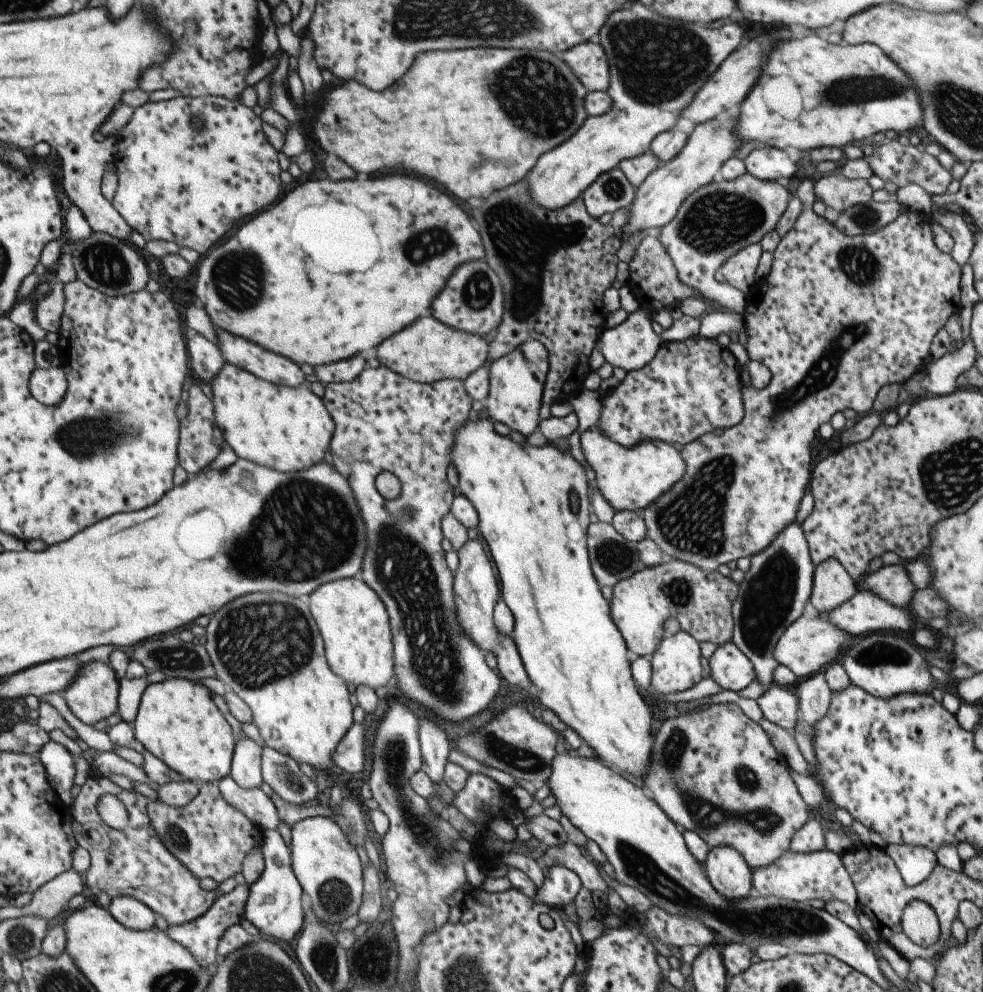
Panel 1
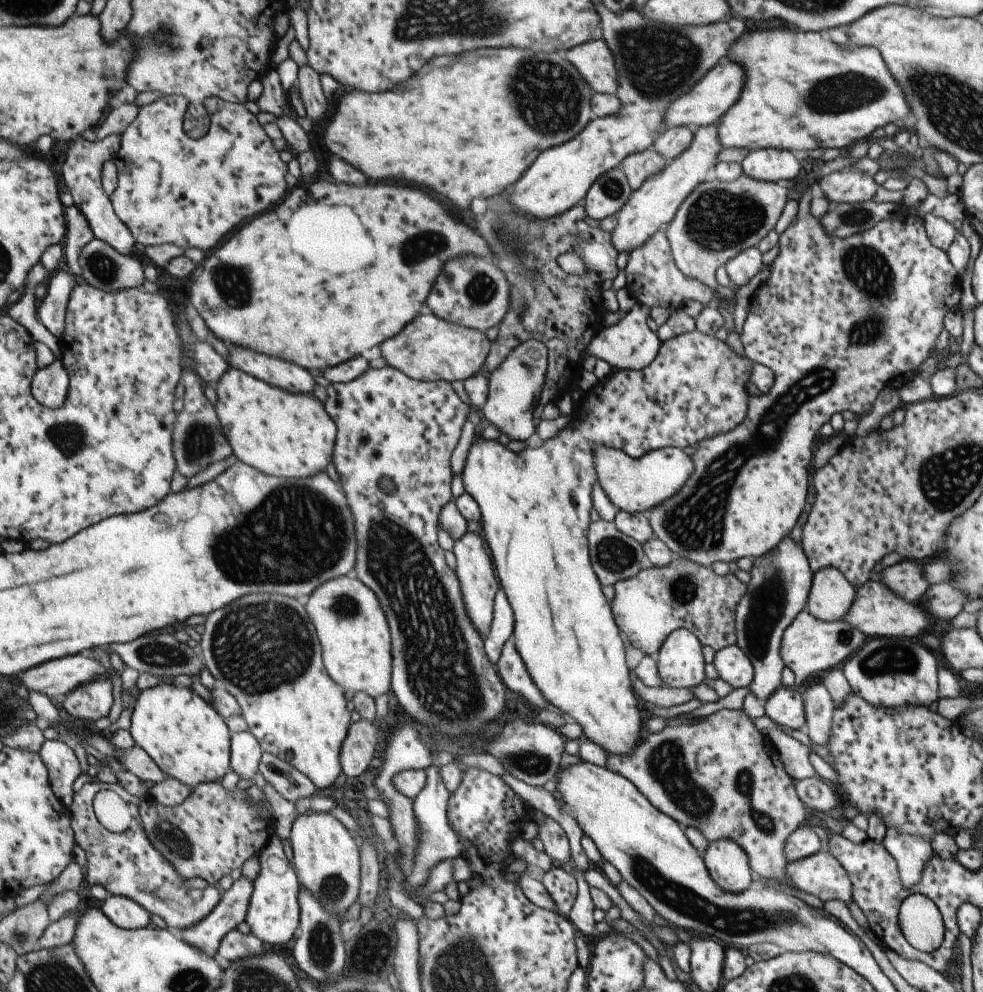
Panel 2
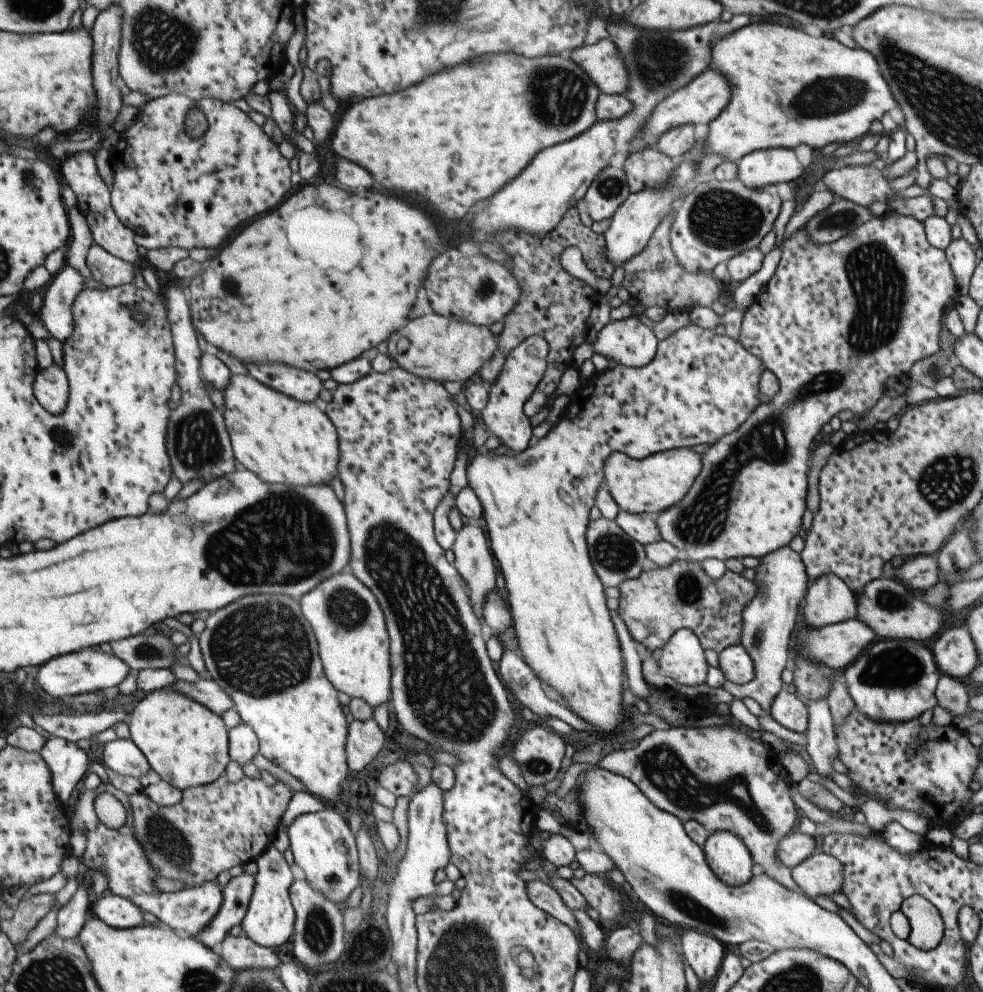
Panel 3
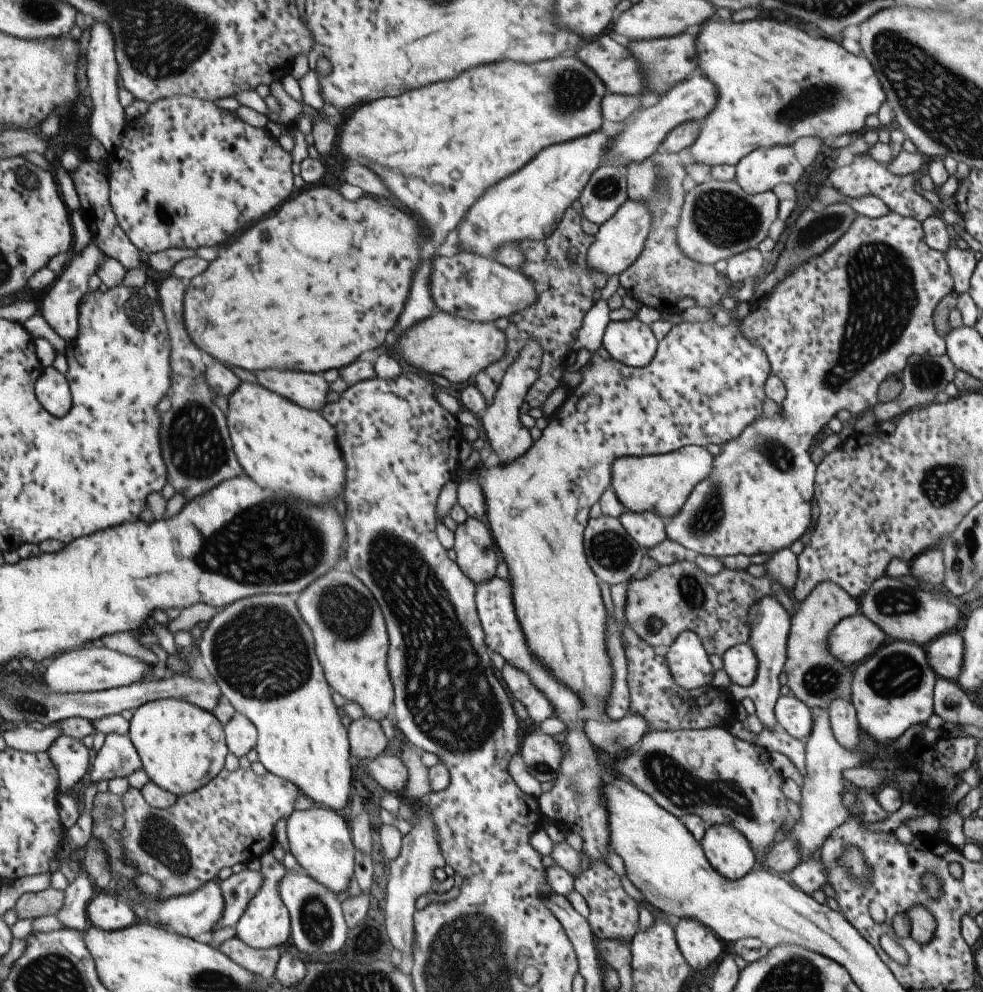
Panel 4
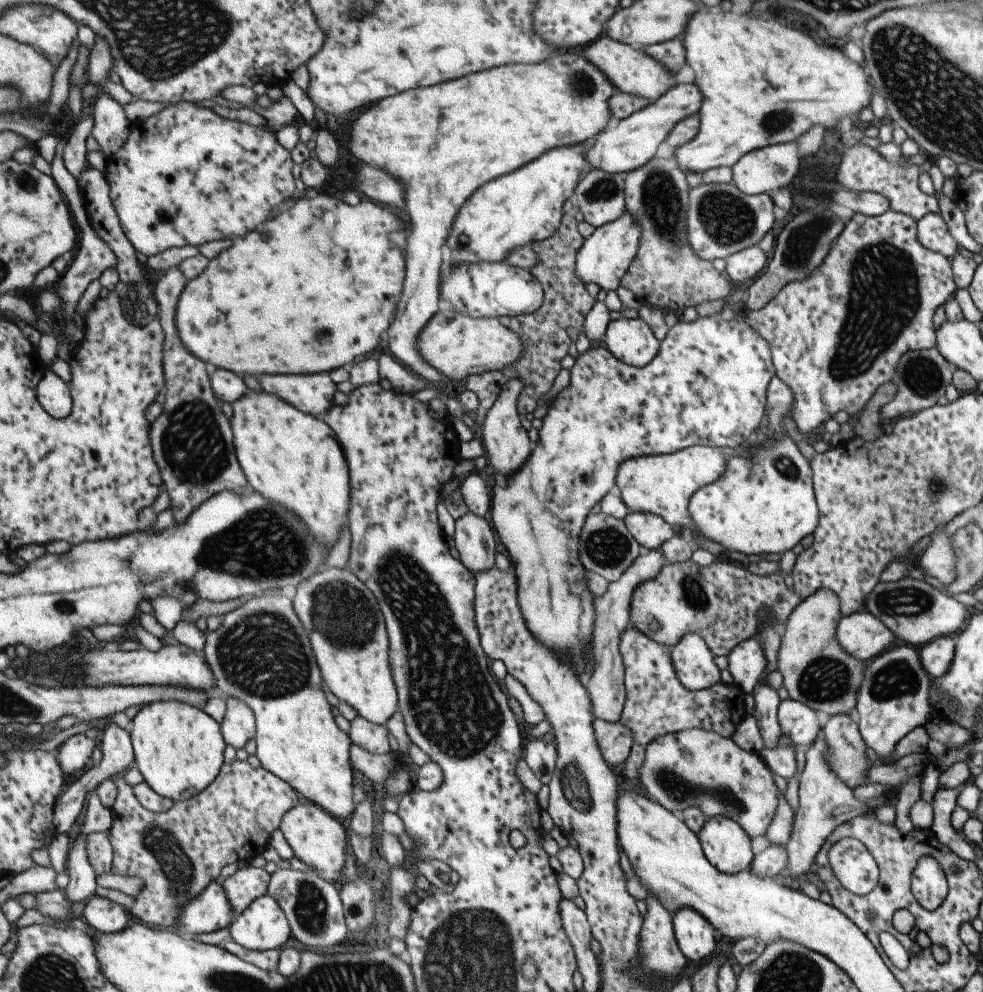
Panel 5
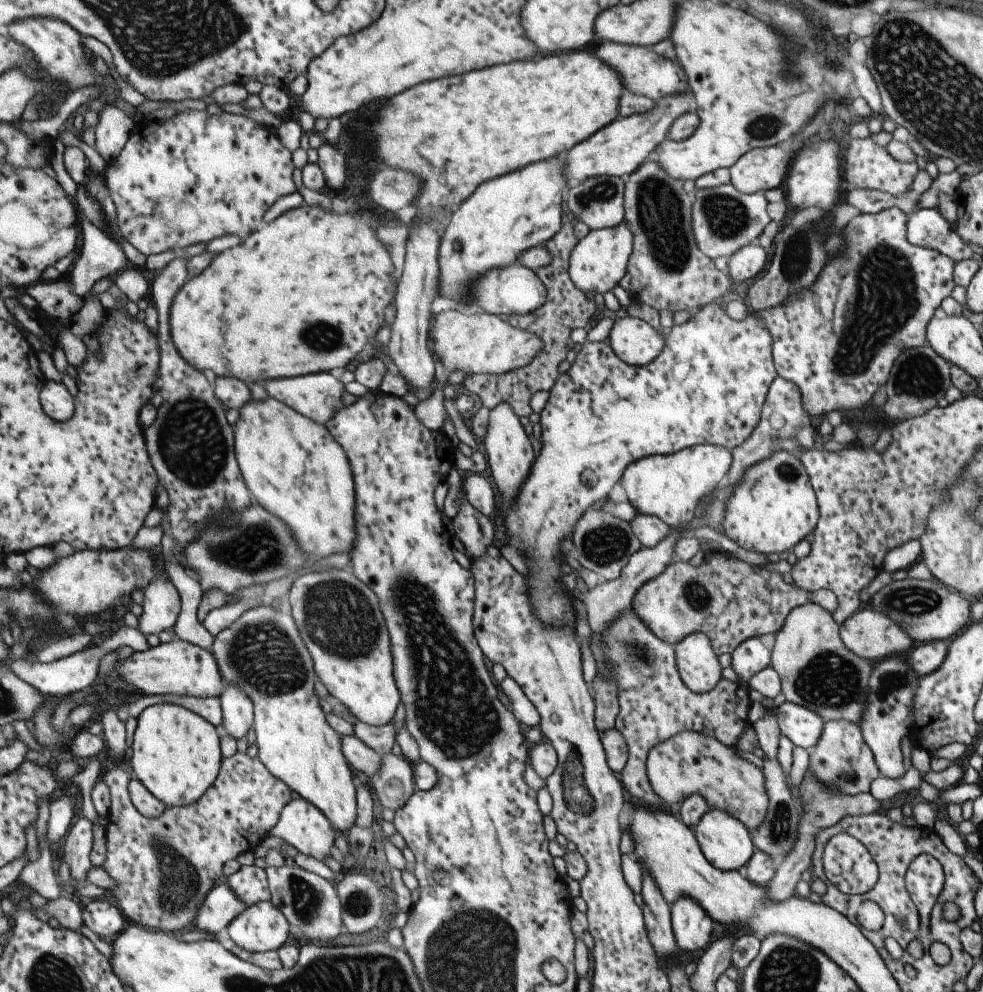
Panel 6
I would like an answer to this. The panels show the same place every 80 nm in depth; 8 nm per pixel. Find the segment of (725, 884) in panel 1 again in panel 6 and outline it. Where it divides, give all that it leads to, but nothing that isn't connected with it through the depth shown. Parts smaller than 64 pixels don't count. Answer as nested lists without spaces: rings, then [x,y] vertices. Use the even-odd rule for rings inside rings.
[[[707,810],[692,832],[705,860],[720,871],[741,871],[753,852],[749,838],[751,832],[723,810]]]

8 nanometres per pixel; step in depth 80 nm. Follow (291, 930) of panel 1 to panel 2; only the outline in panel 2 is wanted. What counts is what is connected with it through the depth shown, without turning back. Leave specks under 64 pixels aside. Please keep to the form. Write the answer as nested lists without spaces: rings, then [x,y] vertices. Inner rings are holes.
[[[272,833],[265,848],[258,850],[262,864],[259,876],[254,880],[254,894],[251,897],[246,921],[265,944],[285,944],[289,942],[297,930],[300,906],[297,906],[297,878],[291,860],[283,850],[282,838]]]

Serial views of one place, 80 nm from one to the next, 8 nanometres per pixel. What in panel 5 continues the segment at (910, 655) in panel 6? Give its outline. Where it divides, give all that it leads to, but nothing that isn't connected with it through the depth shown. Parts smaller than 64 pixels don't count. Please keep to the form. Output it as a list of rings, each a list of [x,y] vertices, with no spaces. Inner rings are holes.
[[[937,637],[917,649],[920,663],[931,680],[943,676],[954,655],[955,637]]]

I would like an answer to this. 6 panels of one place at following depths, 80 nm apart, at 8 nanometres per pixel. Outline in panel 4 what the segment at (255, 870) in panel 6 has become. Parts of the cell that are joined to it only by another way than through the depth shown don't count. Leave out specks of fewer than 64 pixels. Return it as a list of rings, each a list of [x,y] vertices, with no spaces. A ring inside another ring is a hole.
[[[245,869],[236,874],[233,873],[231,878],[219,881],[219,883],[222,885],[227,903],[225,914],[215,930],[225,928],[225,926],[236,926],[246,914],[247,907],[250,906],[254,896],[262,890],[265,877],[260,871]]]

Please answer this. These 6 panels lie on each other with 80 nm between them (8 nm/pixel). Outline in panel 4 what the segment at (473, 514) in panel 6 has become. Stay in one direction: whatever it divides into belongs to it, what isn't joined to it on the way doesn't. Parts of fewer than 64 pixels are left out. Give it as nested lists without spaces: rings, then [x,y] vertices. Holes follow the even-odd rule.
[[[467,517],[463,523],[457,524],[453,534],[452,549],[455,552],[454,561],[458,564],[459,570],[470,579],[474,588],[479,583],[491,580],[497,565],[497,552],[495,552],[495,544],[485,521]]]

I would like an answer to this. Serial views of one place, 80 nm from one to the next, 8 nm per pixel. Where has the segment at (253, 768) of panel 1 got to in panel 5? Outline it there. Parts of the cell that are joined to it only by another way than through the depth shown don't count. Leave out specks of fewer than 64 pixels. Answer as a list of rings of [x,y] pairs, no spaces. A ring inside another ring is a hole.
[[[228,699],[228,711],[222,722],[222,733],[226,744],[237,748],[244,748],[255,739],[257,732],[255,713],[239,699]]]

